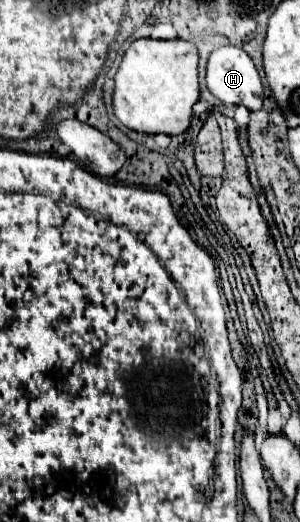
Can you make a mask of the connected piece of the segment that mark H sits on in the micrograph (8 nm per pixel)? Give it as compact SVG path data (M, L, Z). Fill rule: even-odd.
M222 46L210 54L208 66L206 66L206 86L224 106L242 104L248 110L258 110L262 106L264 88L262 88L260 76L254 68L254 62L250 60L250 56L242 48Z

